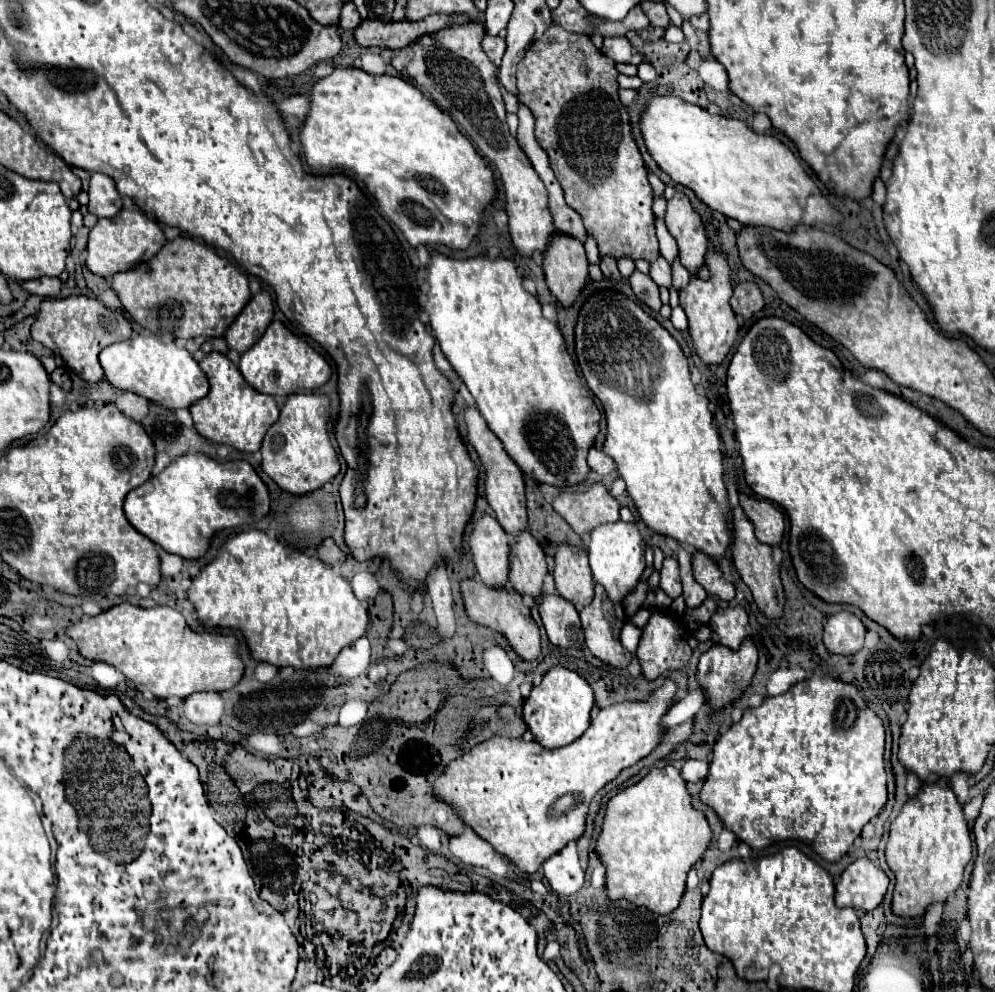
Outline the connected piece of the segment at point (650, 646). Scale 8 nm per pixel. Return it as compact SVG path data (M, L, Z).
M652 610L648 624L642 628L642 638L640 638L640 644L636 650L636 656L642 664L642 674L648 680L654 680L660 674L666 674L674 668L684 668L692 654L692 648L688 646L686 638L688 638L688 628L682 622L676 622L672 616L660 612L660 610Z

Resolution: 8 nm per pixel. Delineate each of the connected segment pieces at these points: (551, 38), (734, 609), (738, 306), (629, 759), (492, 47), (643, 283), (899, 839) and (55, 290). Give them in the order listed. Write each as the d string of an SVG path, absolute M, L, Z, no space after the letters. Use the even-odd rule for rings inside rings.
M552 22L518 64L518 100L532 110L536 118L536 140L550 158L550 166L564 190L568 206L582 216L584 228L596 238L600 254L610 254L612 258L630 256L632 260L644 258L652 262L658 258L652 212L654 194L646 178L642 156L632 138L628 110L618 96L618 74L616 62L604 56L588 36L566 32Z
M728 606L728 608L718 608L712 618L710 618L710 628L718 636L718 642L738 650L740 642L746 636L746 626L748 626L748 614L742 606Z
M740 282L734 286L730 304L736 314L740 314L740 316L744 316L744 320L748 320L752 314L762 310L764 298L762 298L762 292L756 282Z
M666 678L664 684L648 696L648 700L624 700L620 704L602 708L578 740L556 750L544 748L538 740L492 736L446 766L444 776L440 776L434 784L436 794L448 804L452 804L460 812L464 822L488 844L492 844L496 852L510 858L520 870L532 874L542 866L544 860L554 856L554 852L560 852L570 840L576 840L584 834L588 806L594 794L604 784L612 782L624 768L636 764L658 748L664 738L664 728L660 726L660 722L672 708L674 694L676 682L672 678ZM564 794L572 794L576 806L560 816L554 816L552 806Z
M486 34L486 38L482 40L482 48L484 48L484 52L488 54L488 58L498 66L498 62L502 60L502 54L504 54L504 50L506 48L502 48L502 44L506 44L504 42L504 38L500 38L500 36L490 36L490 34Z
M636 270L630 278L628 278L636 298L644 304L648 304L652 310L660 310L662 302L660 302L660 294L658 294L658 286L656 282L650 278L650 274L642 274L640 270Z
M922 786L920 792L902 806L900 814L890 824L890 836L886 844L886 862L896 876L896 888L894 888L894 900L892 900L894 914L904 918L914 918L914 916L920 916L932 902L944 902L946 896L960 886L964 866L970 862L970 858L972 858L972 838L970 838L968 822L952 788Z
M58 278L26 280L26 282L20 282L20 286L28 294L36 294L36 296L44 296L44 298L56 298L60 294L60 280Z

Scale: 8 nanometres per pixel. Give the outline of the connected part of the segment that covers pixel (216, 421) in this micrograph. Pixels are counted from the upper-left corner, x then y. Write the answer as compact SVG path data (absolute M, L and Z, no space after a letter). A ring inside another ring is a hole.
M210 352L200 362L200 368L208 376L210 392L202 400L198 400L190 406L198 434L202 434L204 438L208 438L212 442L234 446L242 452L258 452L264 434L280 416L274 396L260 394L256 388L252 388L240 376L240 370L236 368L236 364L230 362L220 352Z

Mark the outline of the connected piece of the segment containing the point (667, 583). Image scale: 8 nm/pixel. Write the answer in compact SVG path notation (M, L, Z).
M664 558L664 566L660 570L660 588L670 598L678 598L682 594L682 584L680 584L680 574L678 574L676 558Z

